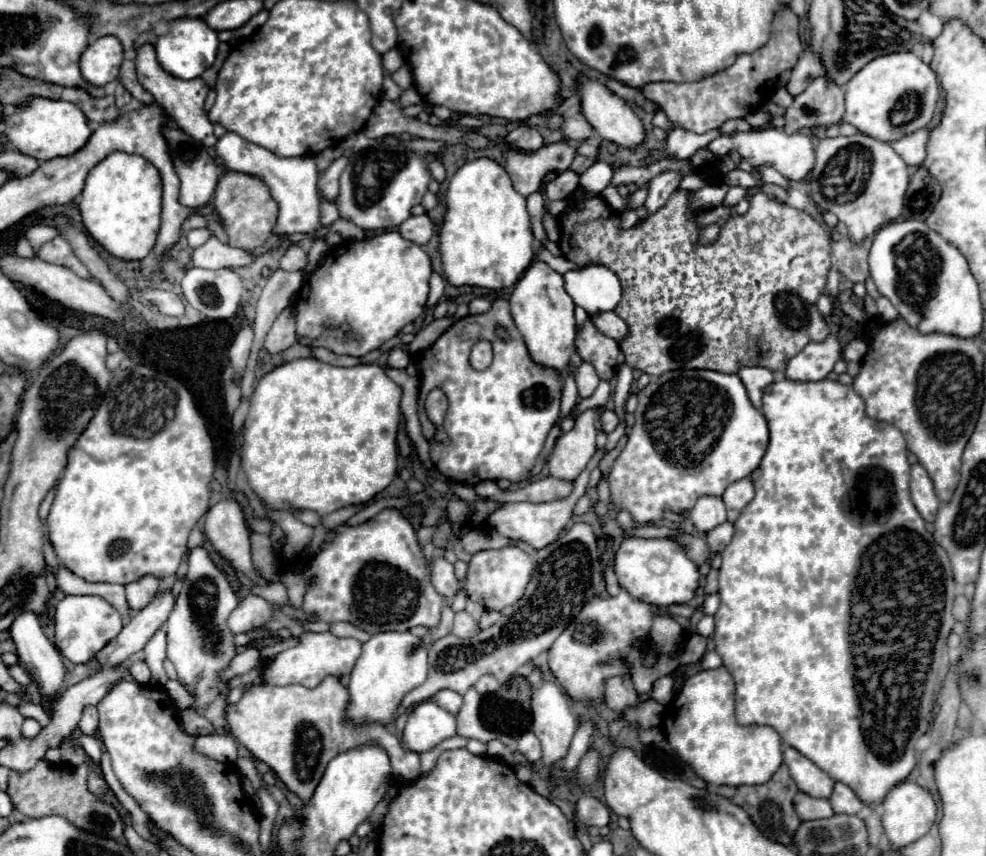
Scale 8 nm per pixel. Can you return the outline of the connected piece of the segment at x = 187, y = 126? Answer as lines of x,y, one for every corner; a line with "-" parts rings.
144,43
136,49
136,71
138,71
138,79
140,79
140,85
144,89
148,89
152,95
154,95
154,101
168,111
168,115
180,125
180,129
192,137
196,137
198,141
202,141
208,149
210,149
210,155
214,157
216,163
220,163
220,159
214,155
214,143
216,143
216,137
212,133
212,123
208,121
206,113
204,113
204,101
206,101
206,95
208,95
208,85
196,77
196,79
190,79
190,81
184,81
184,79
178,79
170,73
166,73
162,69
162,65
158,63
156,59
156,53
154,53
154,45
152,43

